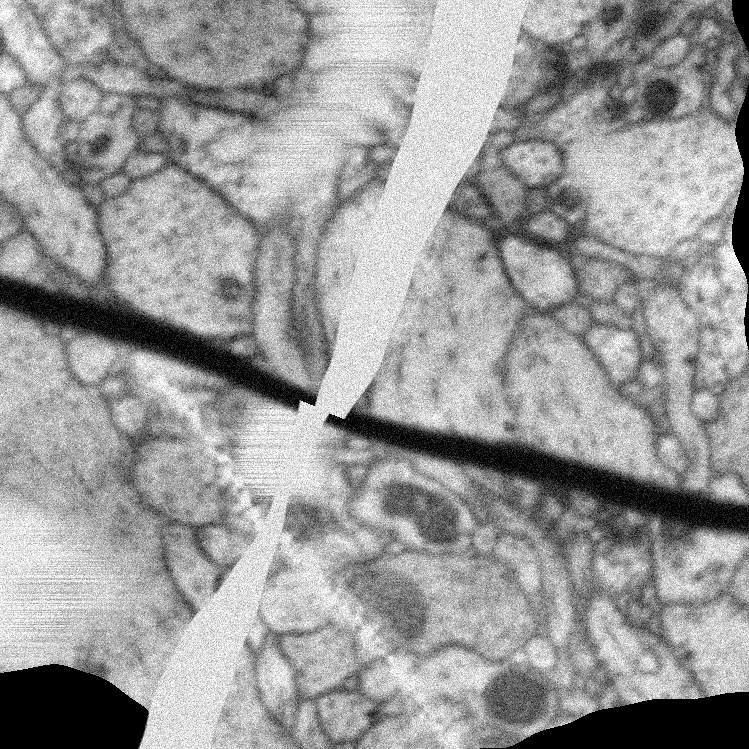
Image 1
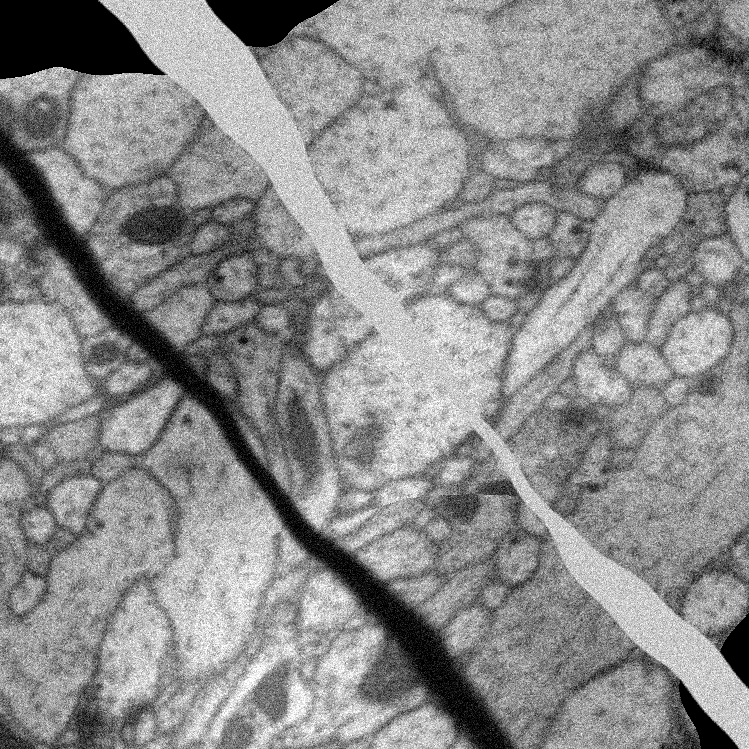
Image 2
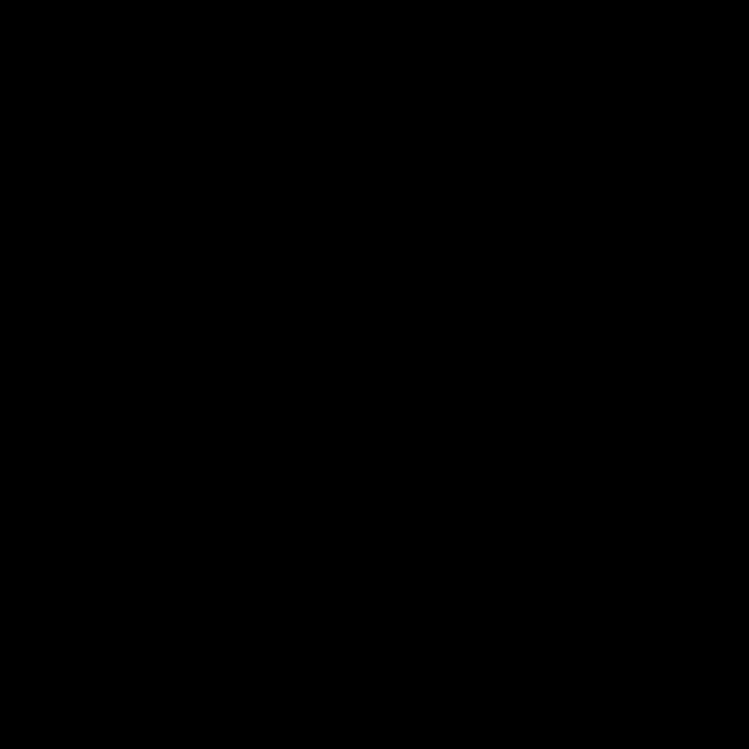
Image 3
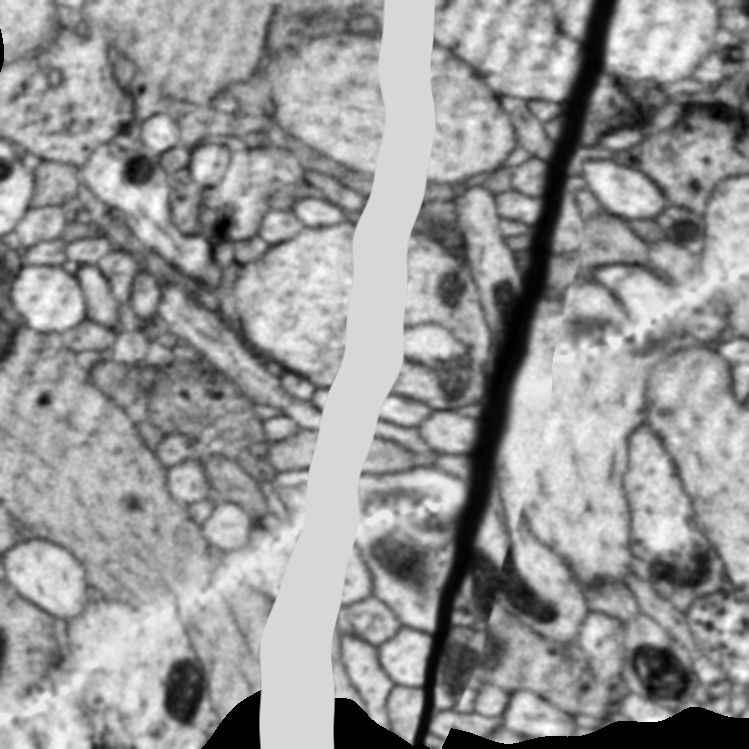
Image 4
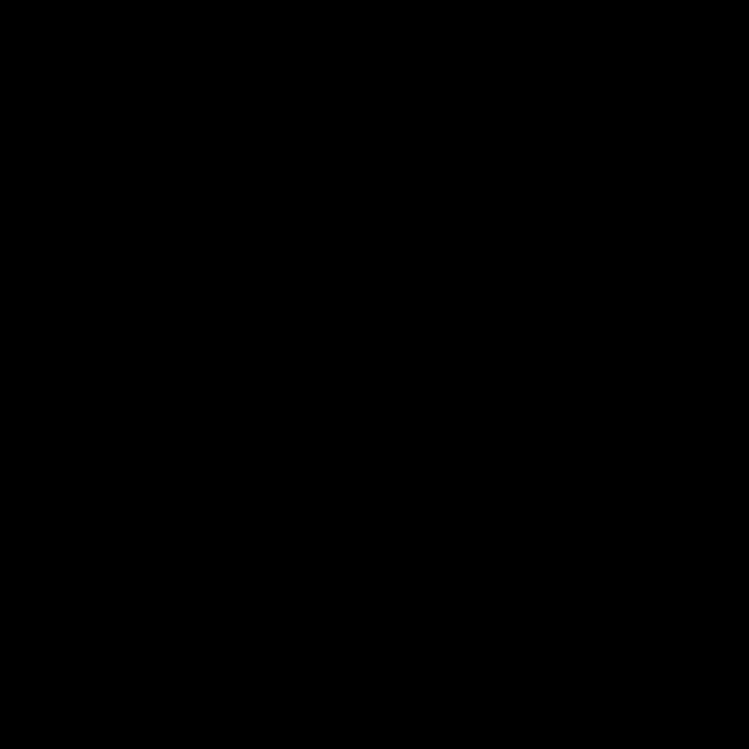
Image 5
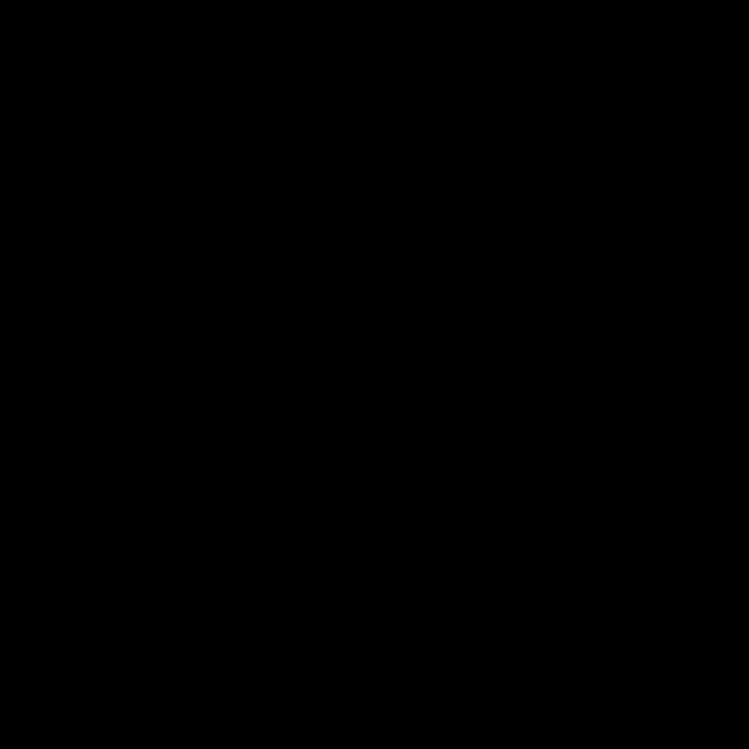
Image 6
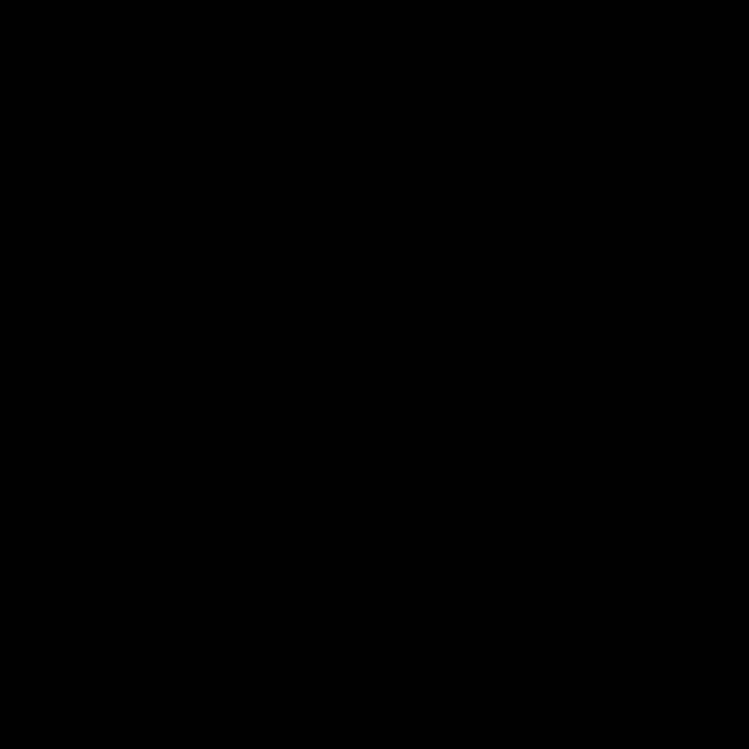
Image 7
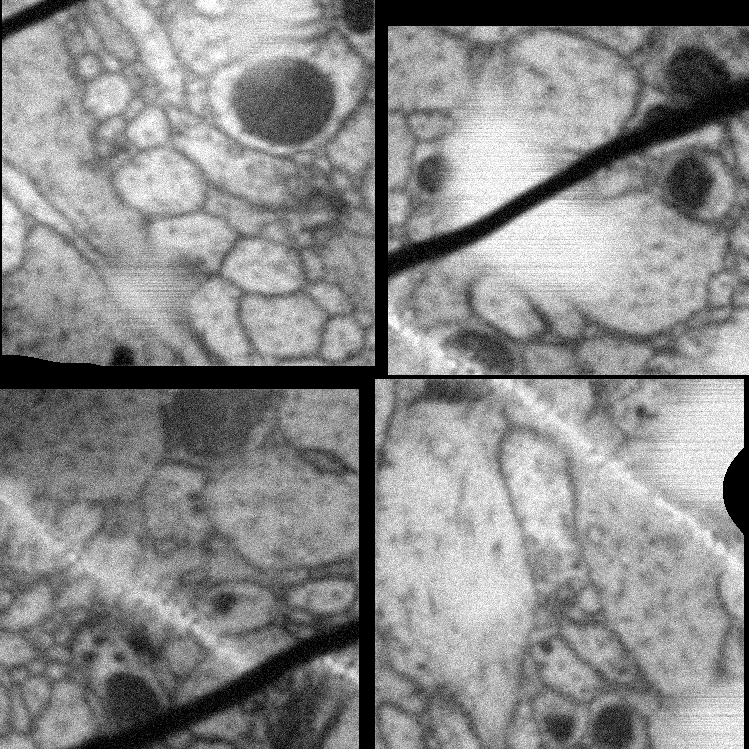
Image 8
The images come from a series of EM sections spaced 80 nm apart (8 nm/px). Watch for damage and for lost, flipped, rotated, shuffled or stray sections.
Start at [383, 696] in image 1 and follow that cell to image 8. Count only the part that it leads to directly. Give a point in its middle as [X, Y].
[342, 337]

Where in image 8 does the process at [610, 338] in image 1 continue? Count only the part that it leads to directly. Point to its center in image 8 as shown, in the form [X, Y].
[569, 388]

